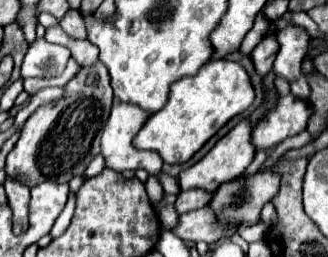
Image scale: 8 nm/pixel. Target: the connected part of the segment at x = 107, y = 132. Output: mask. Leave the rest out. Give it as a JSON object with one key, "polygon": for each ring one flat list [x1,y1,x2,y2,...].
{"polygon":[[114,104,108,124,102,132,102,142,100,142,100,154,104,158,104,166,114,170,114,172,124,172,124,170,138,170,144,168,150,176,158,176,162,172,162,160,156,152,146,152,146,150,136,150,132,146,132,138,138,134,138,130,144,126,148,114,134,106,134,104]]}

